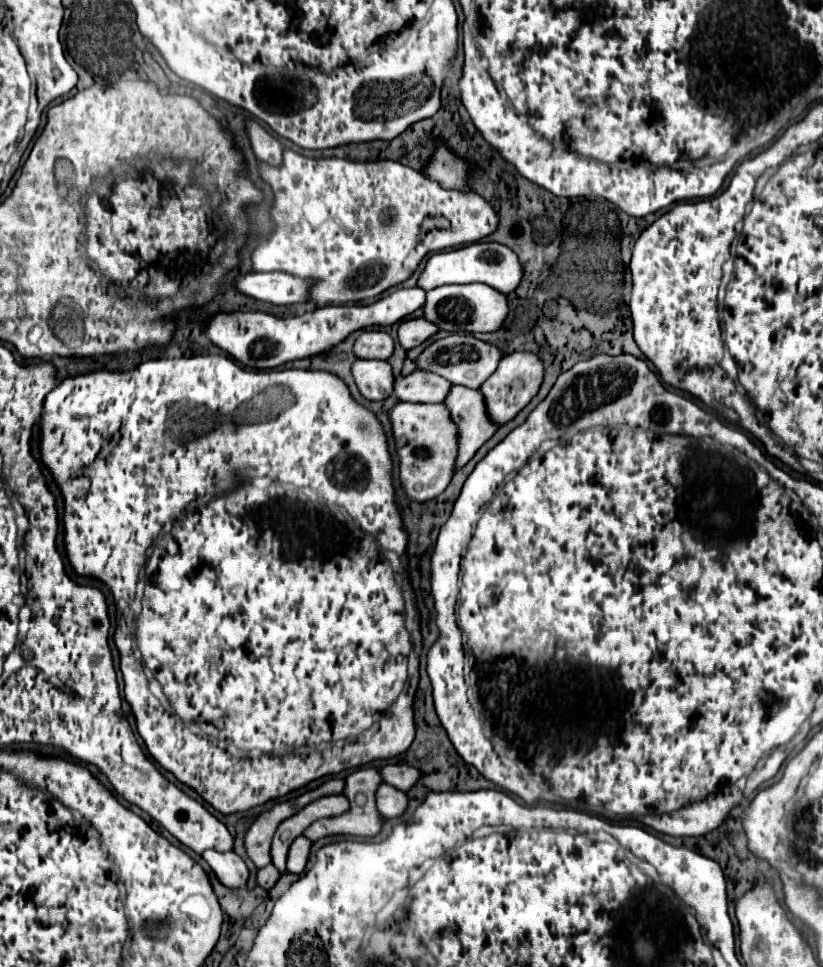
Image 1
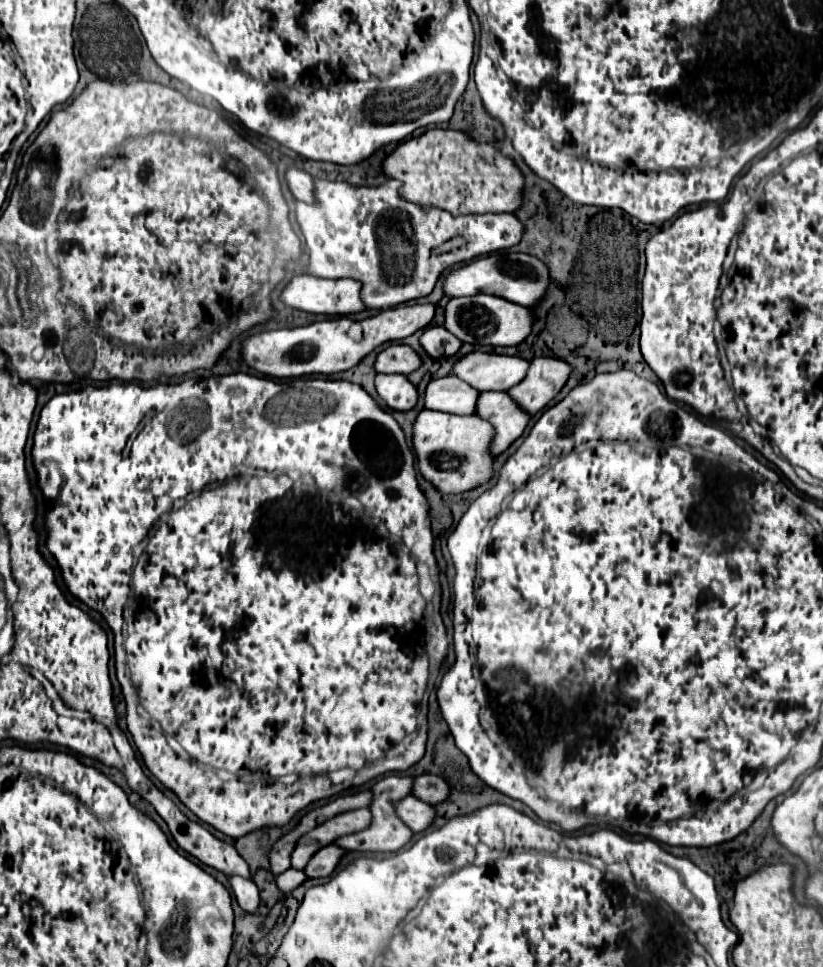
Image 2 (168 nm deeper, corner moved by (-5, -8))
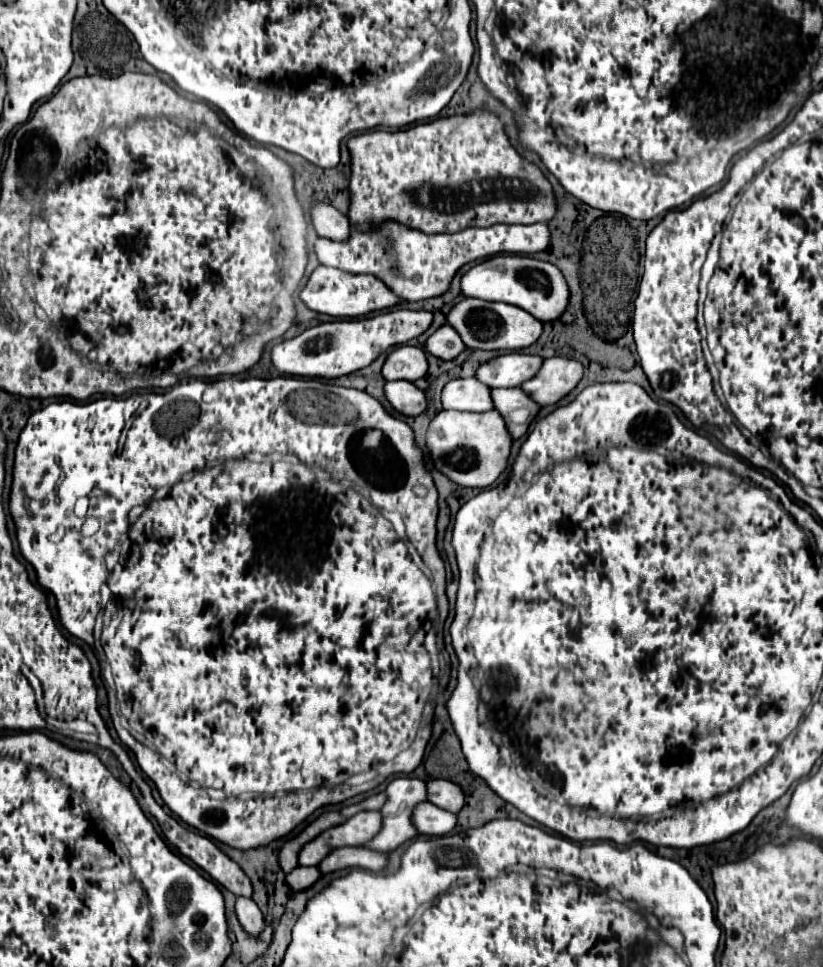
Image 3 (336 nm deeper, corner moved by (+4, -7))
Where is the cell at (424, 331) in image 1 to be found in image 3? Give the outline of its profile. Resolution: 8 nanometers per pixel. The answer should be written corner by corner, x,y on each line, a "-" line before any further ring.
442,325
440,329
436,329
426,341
426,351
438,359
454,359
462,349
464,343
450,325

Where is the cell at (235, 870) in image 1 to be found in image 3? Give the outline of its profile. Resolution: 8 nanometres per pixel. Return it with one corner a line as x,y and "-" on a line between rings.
236,897
236,915
240,925
250,933
250,935
260,935
264,929
264,917
258,905
250,897

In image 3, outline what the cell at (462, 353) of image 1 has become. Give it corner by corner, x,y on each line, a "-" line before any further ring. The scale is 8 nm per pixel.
508,353
494,357
476,369
476,379
490,389
494,387
518,387
526,379
534,377
542,365
542,357

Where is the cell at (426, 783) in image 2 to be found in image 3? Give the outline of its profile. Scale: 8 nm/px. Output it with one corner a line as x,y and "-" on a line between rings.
432,779
426,783
428,801
440,809
450,813
458,813
462,809
462,789
446,779

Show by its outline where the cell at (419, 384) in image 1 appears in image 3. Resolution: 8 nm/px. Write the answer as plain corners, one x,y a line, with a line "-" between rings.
474,377
452,379
442,389
442,407
456,411
490,411
494,409
490,387
484,387

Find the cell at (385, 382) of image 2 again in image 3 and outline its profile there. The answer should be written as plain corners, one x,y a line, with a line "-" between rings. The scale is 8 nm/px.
386,381
384,395
388,403
402,415
420,415
426,409
424,391
410,381

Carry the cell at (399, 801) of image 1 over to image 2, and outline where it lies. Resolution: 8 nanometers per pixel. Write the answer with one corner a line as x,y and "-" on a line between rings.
407,796
397,804
397,814
399,818
413,830
413,832
423,832
427,830
433,820
435,820
435,808
415,796

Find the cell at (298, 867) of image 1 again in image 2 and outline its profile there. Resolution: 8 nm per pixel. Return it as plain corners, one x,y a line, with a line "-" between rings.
329,844
329,846
321,848
321,850
311,858
311,862
307,864
307,868
305,868
307,876
309,876
309,878
325,878
325,876
329,876
329,874
337,868
337,864
339,864
339,860
341,860
341,856
343,856
345,852
347,852
347,850
343,850
343,848
337,846
337,844

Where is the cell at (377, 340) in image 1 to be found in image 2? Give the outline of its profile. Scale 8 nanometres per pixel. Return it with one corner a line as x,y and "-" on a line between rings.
393,344
375,360
375,370
381,374
411,374
421,368
421,356
405,344

